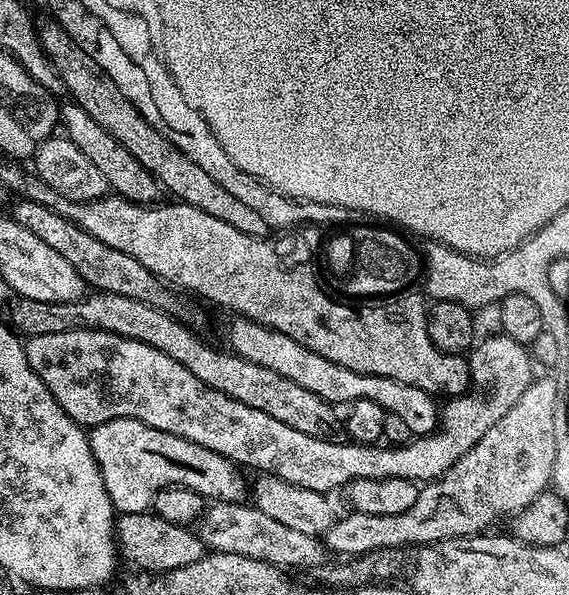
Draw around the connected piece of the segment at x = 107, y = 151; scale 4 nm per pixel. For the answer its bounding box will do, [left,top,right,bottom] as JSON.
[61,101,164,205]

